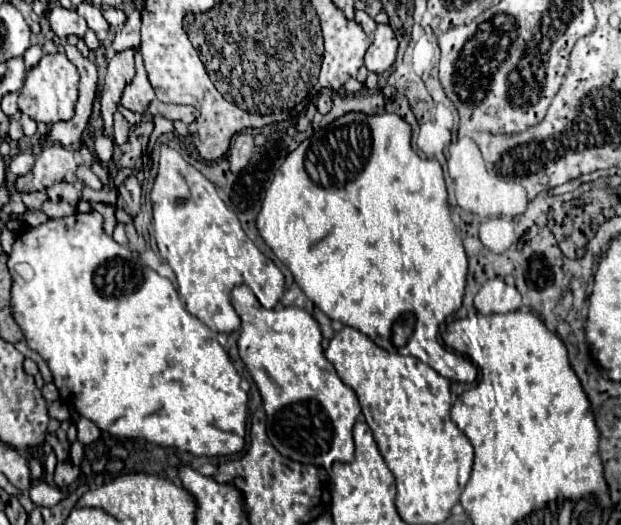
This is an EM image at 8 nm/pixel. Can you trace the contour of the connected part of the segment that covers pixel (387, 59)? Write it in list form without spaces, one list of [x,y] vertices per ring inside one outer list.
[[[377,25],[377,31],[373,33],[373,43],[365,53],[365,67],[377,75],[387,71],[397,53],[397,39],[389,25]]]

